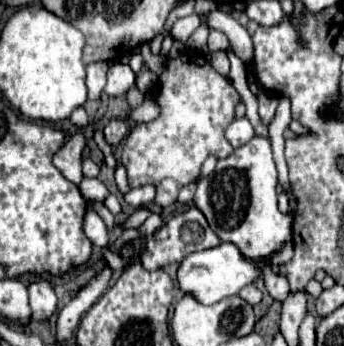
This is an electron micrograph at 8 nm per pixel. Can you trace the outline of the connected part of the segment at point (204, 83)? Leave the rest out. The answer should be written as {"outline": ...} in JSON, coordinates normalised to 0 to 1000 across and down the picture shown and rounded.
{"outline":[[[567,147],[491,171],[451,263],[451,298],[468,327],[456,344],[381,373],[352,431],[352,471],[369,488],[375,540],[445,535],[456,546],[445,581],[462,598],[491,598],[515,581],[526,540],[584,512],[584,477],[608,448],[648,460],[677,442],[672,413],[654,402],[654,373],[683,338],[701,275],[660,223],[637,217],[608,176]]]}

